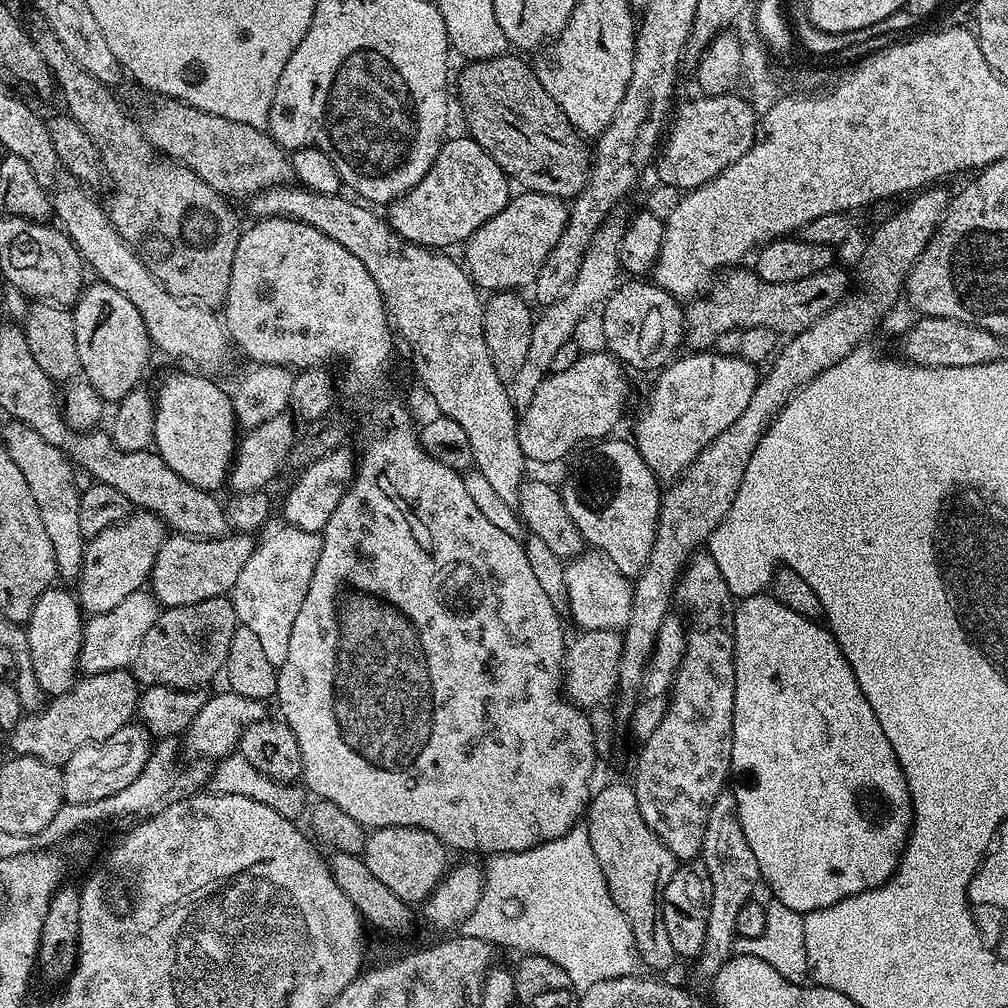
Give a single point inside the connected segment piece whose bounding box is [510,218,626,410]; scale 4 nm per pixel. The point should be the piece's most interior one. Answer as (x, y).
(596, 280)

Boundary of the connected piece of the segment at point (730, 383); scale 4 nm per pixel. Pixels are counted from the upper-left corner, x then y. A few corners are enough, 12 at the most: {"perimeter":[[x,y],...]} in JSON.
{"perimeter":[[715,350],[655,377],[636,448],[679,480],[750,406],[757,365]]}

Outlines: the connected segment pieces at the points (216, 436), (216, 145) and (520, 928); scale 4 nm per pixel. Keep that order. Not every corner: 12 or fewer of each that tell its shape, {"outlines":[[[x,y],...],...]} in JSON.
{"outlines":[[[192,370],[155,393],[154,448],[204,492],[236,454],[231,395]],[[145,91],[157,152],[225,198],[293,179],[265,129]],[[587,823],[487,857],[463,935],[576,990],[638,968]]]}

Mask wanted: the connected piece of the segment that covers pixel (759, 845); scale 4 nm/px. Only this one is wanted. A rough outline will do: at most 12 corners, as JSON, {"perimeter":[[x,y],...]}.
{"perimeter":[[743,597],[736,813],[775,903],[882,886],[902,766],[823,623]]}

